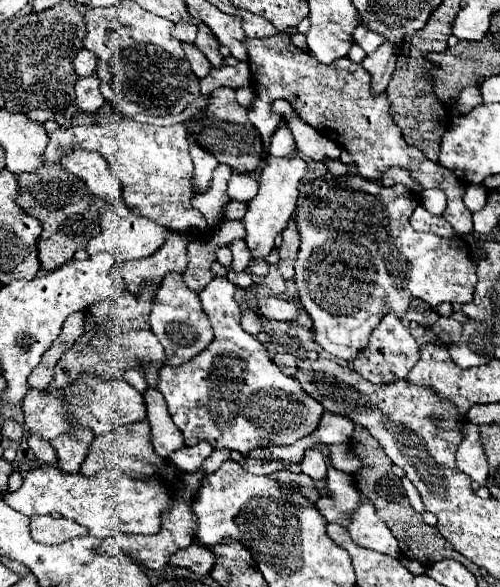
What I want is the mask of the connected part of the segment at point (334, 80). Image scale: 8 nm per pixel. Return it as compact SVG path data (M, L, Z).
M285 31L265 39L247 39L245 43L249 51L253 85L257 89L257 103L249 109L249 119L261 133L265 151L281 119L271 111L271 101L287 99L305 123L313 125L321 135L333 139L337 145L351 153L357 169L361 169L361 177L379 181L387 169L401 167L409 171L423 189L443 189L447 193L447 206L442 216L457 233L473 233L471 211L463 205L461 199L465 191L463 183L457 181L449 169L443 169L441 163L429 161L421 151L405 143L397 123L389 115L391 105L387 101L387 93L371 91L371 77L361 63L353 63L349 57L341 57L331 65L323 65L313 55L295 47Z

